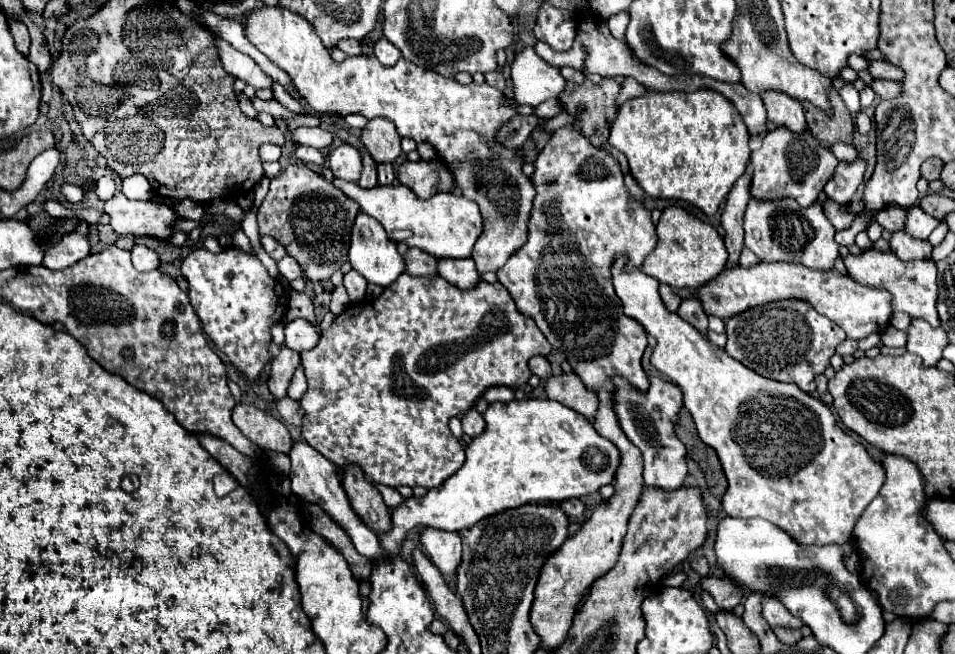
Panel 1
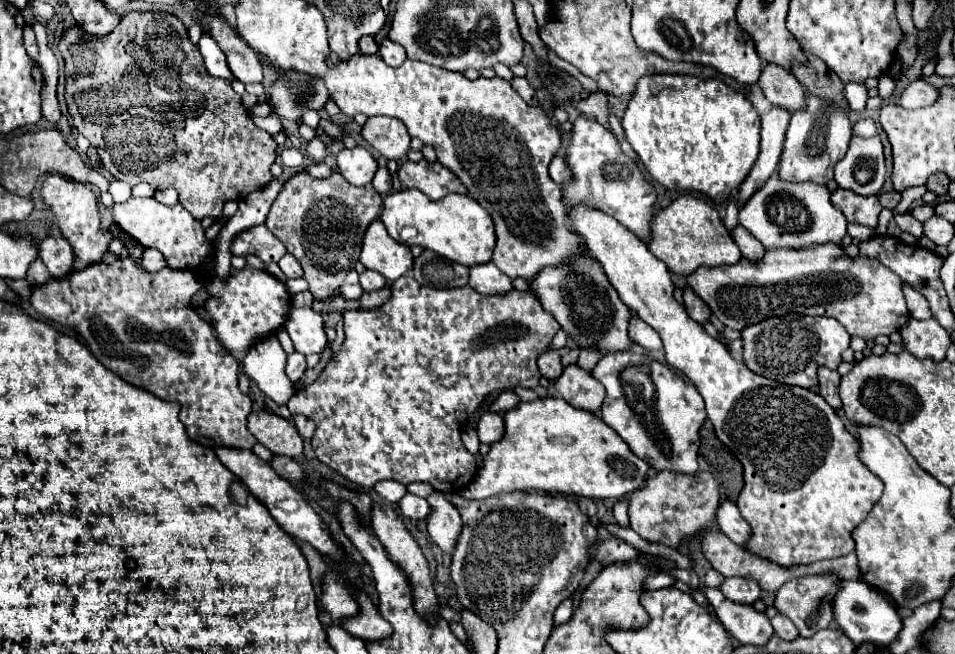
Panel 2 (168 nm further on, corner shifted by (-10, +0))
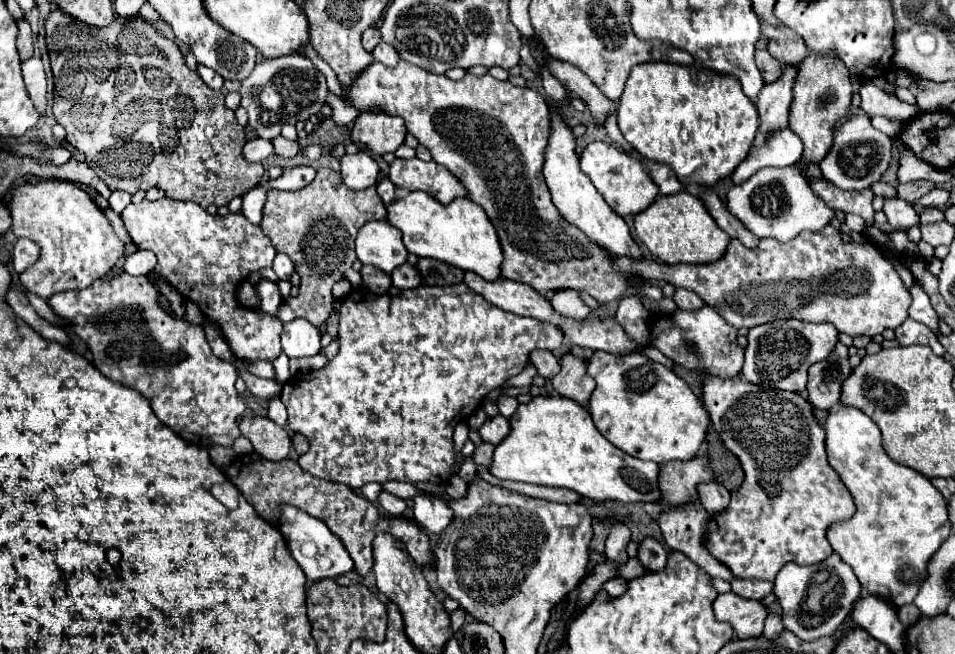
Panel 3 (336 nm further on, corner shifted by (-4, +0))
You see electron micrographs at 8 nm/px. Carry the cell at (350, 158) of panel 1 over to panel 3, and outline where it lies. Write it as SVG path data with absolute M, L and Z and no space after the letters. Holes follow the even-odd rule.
M364 151L356 153L356 155L344 155L342 161L342 181L346 181L346 185L354 191L362 191L366 187L372 187L378 183L378 163Z

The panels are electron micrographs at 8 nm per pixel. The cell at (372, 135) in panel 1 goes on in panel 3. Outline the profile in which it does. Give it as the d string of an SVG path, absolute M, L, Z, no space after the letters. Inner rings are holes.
M360 113L352 127L352 139L376 155L396 151L404 143L404 137L406 125L402 117L390 113Z

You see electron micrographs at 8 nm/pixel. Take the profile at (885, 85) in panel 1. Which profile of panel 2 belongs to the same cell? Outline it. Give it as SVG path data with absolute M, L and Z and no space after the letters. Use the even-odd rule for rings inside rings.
M916 79L912 83L908 83L908 87L902 91L900 95L900 105L904 109L922 109L922 107L928 107L936 101L938 97L938 89Z

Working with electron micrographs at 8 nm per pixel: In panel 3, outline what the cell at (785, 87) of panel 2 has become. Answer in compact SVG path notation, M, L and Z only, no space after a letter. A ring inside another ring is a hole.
M766 49L756 51L756 65L762 71L762 77L766 83L772 83L782 75L782 65L778 65L778 61Z

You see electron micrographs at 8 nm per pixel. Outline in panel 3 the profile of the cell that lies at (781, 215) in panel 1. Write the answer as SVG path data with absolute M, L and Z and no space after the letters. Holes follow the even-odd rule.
M794 167L760 169L754 177L730 189L726 205L756 237L774 237L782 243L794 239L800 231L820 231L834 217L834 211L814 197L810 183Z

